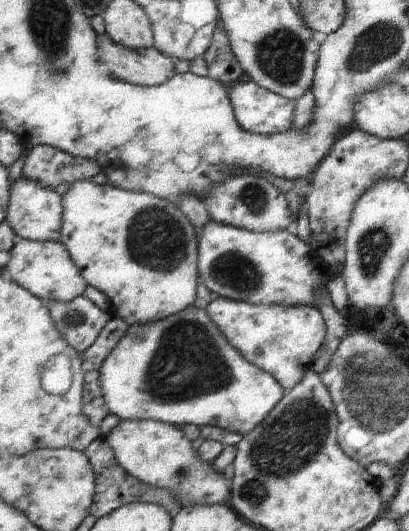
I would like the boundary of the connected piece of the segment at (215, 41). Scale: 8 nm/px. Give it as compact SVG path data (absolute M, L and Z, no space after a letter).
M217 28L213 33L211 46L202 58L208 67L208 77L230 87L230 83L237 83L244 70L235 58L228 41L226 32Z

